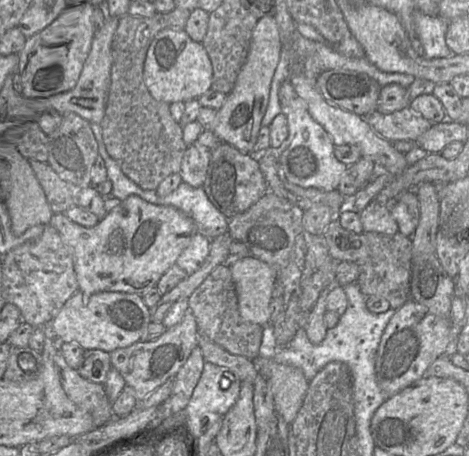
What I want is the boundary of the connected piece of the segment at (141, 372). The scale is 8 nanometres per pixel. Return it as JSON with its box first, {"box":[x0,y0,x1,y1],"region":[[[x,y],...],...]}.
{"box":[110,309,198,401],"region":[[[188,309],[182,321],[153,341],[139,341],[128,347],[110,352],[112,367],[123,377],[137,399],[142,401],[170,377],[174,377],[186,362],[193,348],[198,345],[198,326],[193,313]]]}

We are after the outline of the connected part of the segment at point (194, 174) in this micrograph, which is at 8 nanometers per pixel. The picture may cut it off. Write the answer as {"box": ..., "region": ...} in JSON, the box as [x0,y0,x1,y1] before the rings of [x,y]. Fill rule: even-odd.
{"box":[181,143,211,187],"region":[[[196,143],[188,146],[181,164],[182,181],[193,187],[202,187],[206,179],[211,149]]]}

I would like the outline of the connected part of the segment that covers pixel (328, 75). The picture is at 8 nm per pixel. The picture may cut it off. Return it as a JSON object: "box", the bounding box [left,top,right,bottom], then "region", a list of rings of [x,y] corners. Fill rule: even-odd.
{"box":[316,68,382,117],"region":[[[343,68],[320,73],[316,87],[328,103],[362,117],[376,110],[382,88],[367,74]]]}

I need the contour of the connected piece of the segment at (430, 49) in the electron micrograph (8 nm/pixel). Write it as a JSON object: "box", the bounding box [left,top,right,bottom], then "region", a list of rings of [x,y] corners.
{"box":[413,11,452,59],"region":[[[415,11],[413,24],[425,59],[447,58],[452,55],[445,41],[448,21],[439,16],[425,15]]]}

